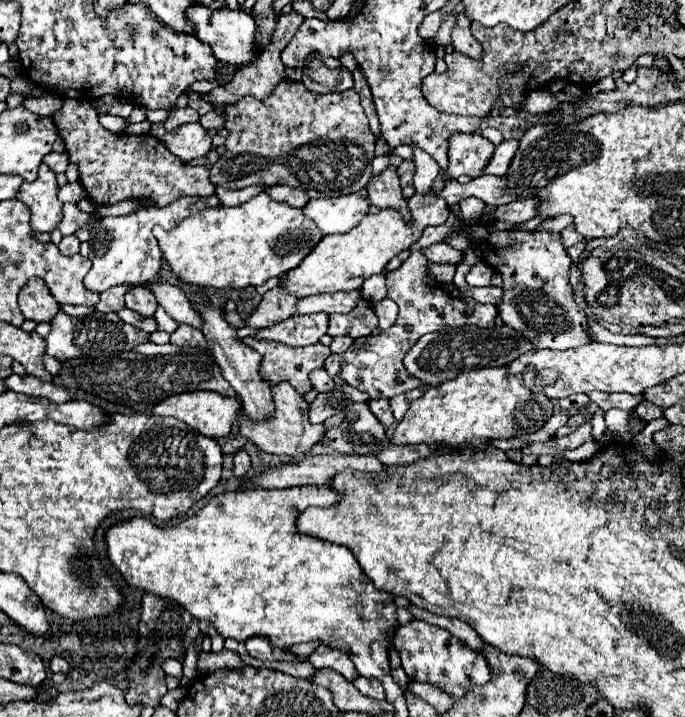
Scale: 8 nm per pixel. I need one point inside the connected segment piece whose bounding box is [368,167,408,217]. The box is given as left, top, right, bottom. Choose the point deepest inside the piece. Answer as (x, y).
(384, 191)

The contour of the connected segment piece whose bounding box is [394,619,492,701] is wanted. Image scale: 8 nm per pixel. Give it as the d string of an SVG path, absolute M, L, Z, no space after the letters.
M412 619L406 625L400 625L396 629L394 643L402 659L402 669L406 669L412 681L430 683L442 689L444 693L448 693L454 701L466 697L466 693L474 685L486 685L490 681L492 671L488 667L486 657L470 649L468 645L464 645L460 639L456 639L452 633L448 633L442 627L436 627L436 625L432 627L424 621Z

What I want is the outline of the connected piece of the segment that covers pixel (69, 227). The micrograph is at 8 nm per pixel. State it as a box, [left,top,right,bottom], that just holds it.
[58,203,90,235]

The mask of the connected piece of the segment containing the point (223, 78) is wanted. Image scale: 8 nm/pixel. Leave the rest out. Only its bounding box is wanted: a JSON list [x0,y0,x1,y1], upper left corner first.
[216,61,244,85]

